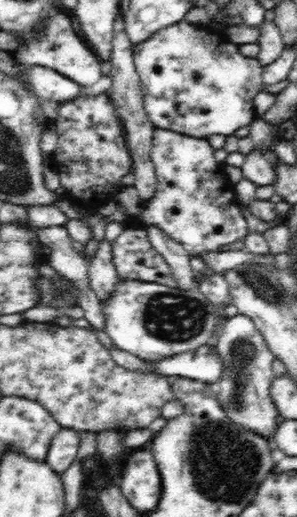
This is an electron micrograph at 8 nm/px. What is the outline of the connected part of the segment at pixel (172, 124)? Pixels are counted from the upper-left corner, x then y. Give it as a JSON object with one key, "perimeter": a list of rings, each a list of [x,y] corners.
{"perimeter":[[[183,19],[177,24],[161,28],[160,32],[149,36],[149,40],[133,47],[144,109],[156,128],[205,139],[211,134],[230,136],[243,126],[252,126],[258,118],[253,108],[253,98],[263,90],[263,67],[257,58],[240,54],[237,45],[219,42],[215,38],[217,33],[207,34],[207,30],[199,30]]]}

